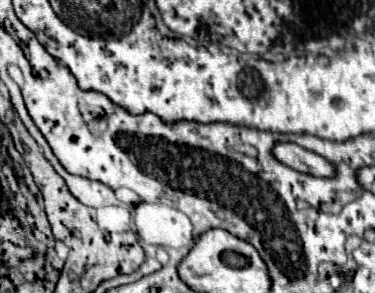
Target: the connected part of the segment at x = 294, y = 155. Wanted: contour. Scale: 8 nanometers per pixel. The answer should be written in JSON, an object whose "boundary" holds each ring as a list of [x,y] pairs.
{"boundary":[[[289,142],[277,144],[273,148],[273,154],[279,162],[291,166],[297,172],[305,172],[311,176],[333,176],[333,164],[329,164],[329,160],[297,144],[289,144]]]}

